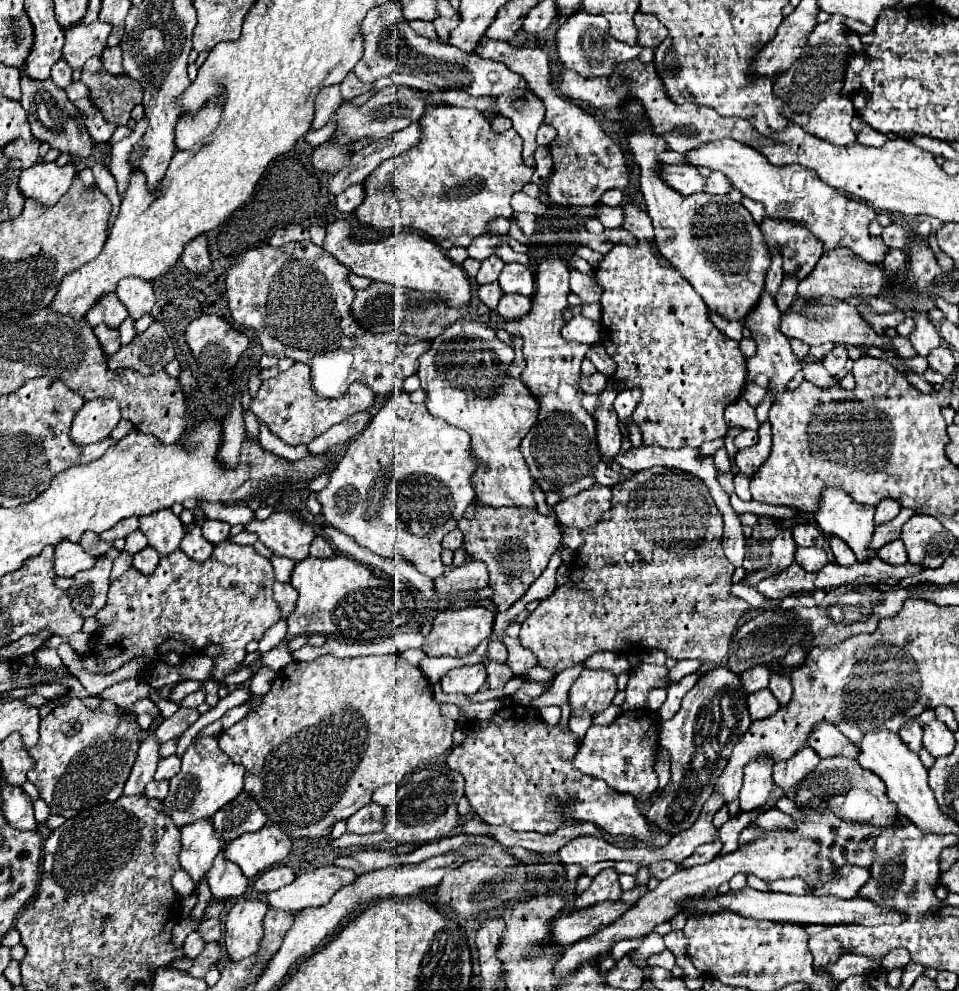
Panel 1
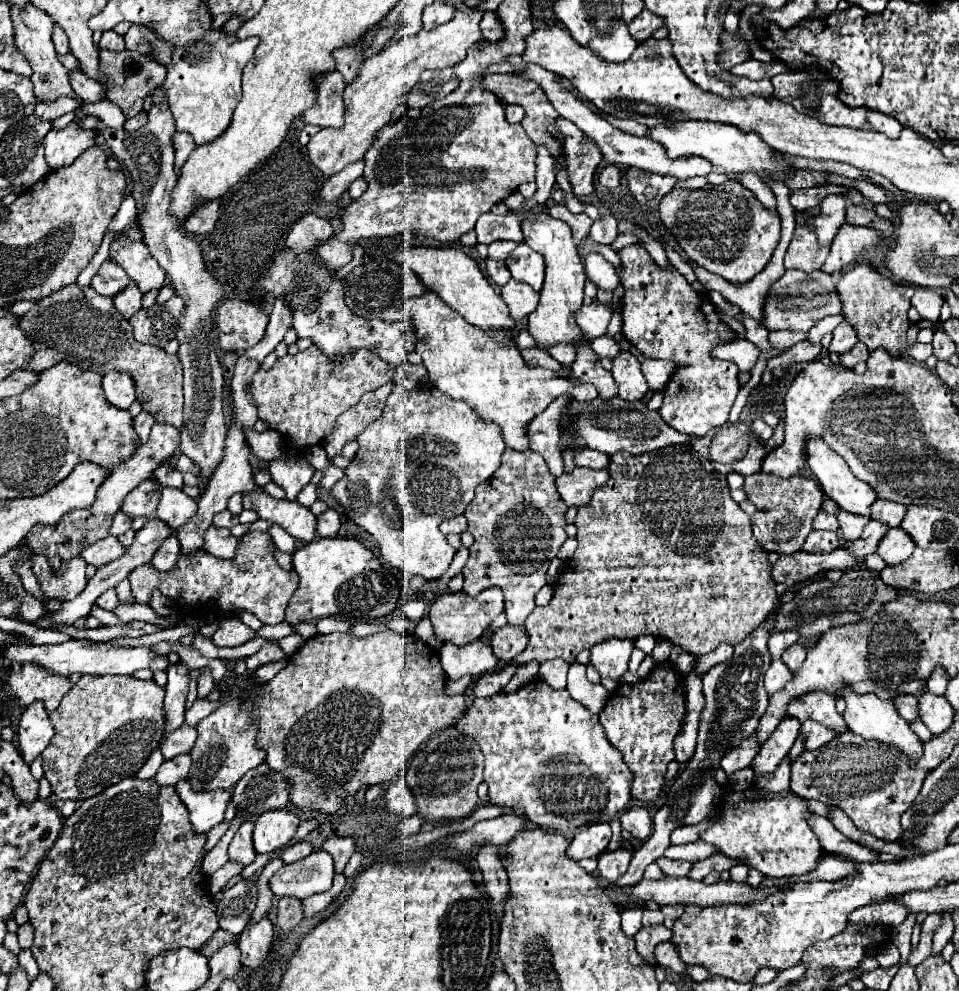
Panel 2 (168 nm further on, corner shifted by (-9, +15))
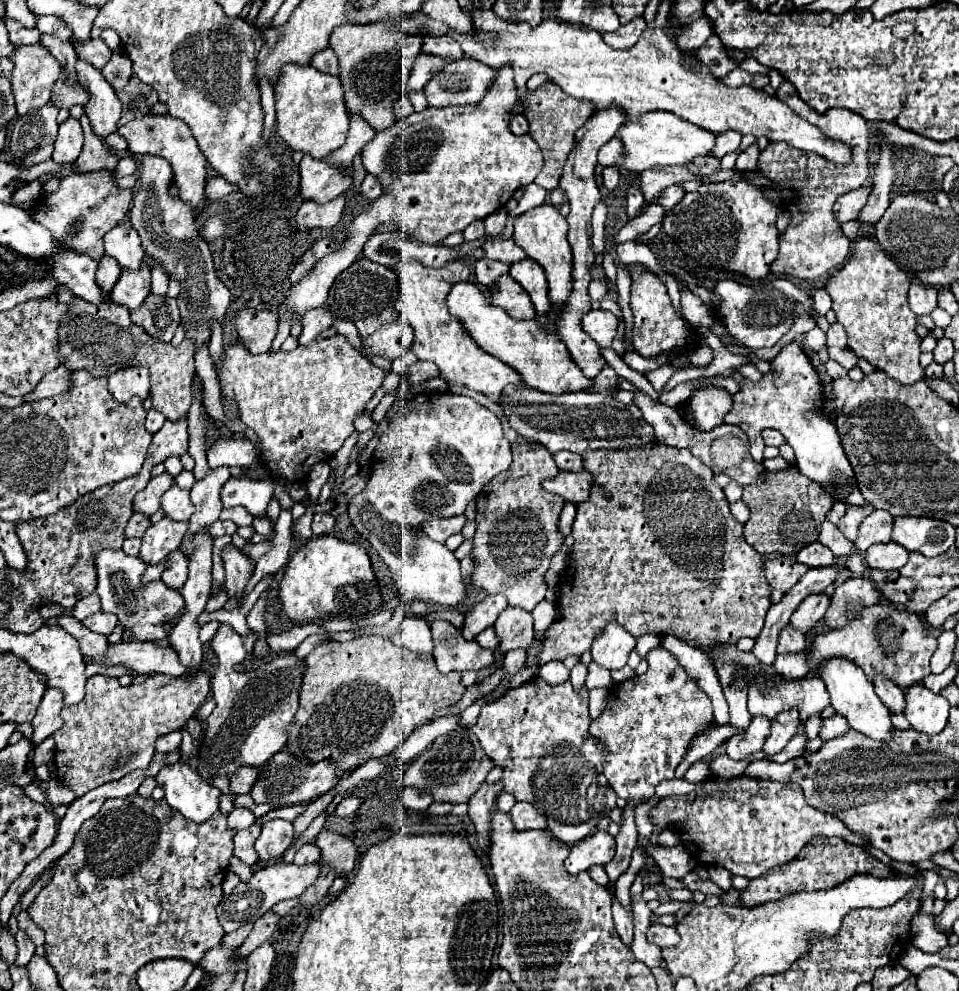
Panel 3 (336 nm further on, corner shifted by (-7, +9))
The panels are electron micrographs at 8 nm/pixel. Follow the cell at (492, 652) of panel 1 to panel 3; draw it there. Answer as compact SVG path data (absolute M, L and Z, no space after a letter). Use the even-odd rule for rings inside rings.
M513 444L513 462L507 472L497 474L485 488L483 494L477 498L477 530L473 536L473 574L471 584L481 590L483 594L505 594L509 606L523 608L531 612L543 598L545 598L545 572L549 568L551 556L561 550L563 546L563 534L559 532L559 516L565 506L563 498L555 494L547 494L541 488L543 480L555 478L559 468L555 466L553 454L545 448L531 448L527 444Z

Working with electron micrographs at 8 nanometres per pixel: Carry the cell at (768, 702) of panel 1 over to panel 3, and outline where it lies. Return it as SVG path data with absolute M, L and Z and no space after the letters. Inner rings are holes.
M805 652L803 654L785 654L785 656L779 654L773 668L783 680L799 680L807 672Z

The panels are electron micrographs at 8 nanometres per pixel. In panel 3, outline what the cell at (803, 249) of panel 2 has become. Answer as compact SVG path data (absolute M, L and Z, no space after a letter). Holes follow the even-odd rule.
M783 80L775 92L775 96L789 108L797 106L795 112L803 120L811 122L813 126L819 126L823 130L823 134L827 134L829 138L839 138L843 142L851 142L851 146L855 146L853 164L847 164L847 166L835 166L821 156L812 152L802 152L781 141L770 141L759 156L757 166L759 166L761 174L767 176L769 180L773 180L773 188L777 192L781 192L781 196L783 196L783 208L791 214L789 228L779 238L779 254L777 254L775 262L771 264L771 270L775 274L783 274L783 276L815 280L815 278L821 278L823 274L827 274L829 270L835 270L837 266L841 266L845 262L845 258L849 256L851 242L841 232L841 226L835 222L831 208L833 208L837 196L841 196L849 190L861 188L865 184L865 180L869 178L869 162L867 162L869 126L859 114L845 110L845 108L831 108L825 114L819 114L819 112L811 110L803 100L797 100L797 98L793 100L795 94L797 94L795 88L787 80Z

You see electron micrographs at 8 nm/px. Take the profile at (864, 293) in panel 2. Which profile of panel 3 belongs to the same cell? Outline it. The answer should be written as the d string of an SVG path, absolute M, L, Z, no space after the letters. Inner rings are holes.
M865 238L855 242L849 262L835 272L825 286L827 294L833 298L837 322L847 330L847 346L901 384L915 384L923 378L923 368L919 364L921 338L915 334L917 316L907 306L909 284L907 274L897 262L893 262L875 240Z

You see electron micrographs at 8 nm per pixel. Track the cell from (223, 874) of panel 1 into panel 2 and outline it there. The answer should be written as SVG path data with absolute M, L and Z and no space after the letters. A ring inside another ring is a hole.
M245 820L241 824L241 828L235 832L235 838L231 840L229 844L229 860L235 860L235 862L241 862L241 864L251 864L257 856L255 848L253 848L253 822L251 820Z

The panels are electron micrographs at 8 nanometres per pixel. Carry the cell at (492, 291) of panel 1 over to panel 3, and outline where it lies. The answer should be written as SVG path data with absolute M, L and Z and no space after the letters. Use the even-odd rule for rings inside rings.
M481 258L477 260L475 264L475 276L477 276L477 282L483 286L483 288L495 288L497 280L509 272L509 266L503 264L503 262L495 262L495 260L487 260L487 258Z

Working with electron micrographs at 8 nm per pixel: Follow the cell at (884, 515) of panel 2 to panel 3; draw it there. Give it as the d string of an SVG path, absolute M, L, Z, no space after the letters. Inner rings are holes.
M873 510L861 524L859 536L855 540L855 548L859 552L865 552L871 544L877 542L889 542L891 540L891 528L893 528L893 516L885 510Z

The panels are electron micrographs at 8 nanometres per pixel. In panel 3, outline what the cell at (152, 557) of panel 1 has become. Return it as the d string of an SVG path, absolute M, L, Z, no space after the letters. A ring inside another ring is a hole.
M175 550L165 558L165 572L161 580L169 588L175 588L175 590L183 588L183 582L187 580L187 558L181 550Z

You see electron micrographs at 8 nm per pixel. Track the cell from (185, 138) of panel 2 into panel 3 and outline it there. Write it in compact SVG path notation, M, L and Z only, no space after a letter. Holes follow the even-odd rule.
M143 116L141 120L131 120L117 130L129 144L133 154L155 154L163 156L173 166L173 176L179 188L179 198L191 206L193 214L199 216L205 210L205 178L207 178L207 160L197 148L197 142L191 130L177 118L165 116Z

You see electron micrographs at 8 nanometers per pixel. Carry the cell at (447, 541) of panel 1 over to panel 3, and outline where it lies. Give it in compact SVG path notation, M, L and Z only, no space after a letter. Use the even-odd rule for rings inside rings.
M455 516L455 518L447 518L447 520L429 520L425 522L425 534L437 542L445 542L449 536L461 532L461 528L465 526L467 516Z

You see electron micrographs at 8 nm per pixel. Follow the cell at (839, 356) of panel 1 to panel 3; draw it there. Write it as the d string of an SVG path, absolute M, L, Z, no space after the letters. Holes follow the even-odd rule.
M833 322L827 330L827 346L845 348L847 346L847 332L839 322Z

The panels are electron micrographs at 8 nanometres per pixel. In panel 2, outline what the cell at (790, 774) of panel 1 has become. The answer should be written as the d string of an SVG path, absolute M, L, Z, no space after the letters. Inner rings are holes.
M807 720L801 724L801 734L805 736L805 750L815 750L819 746L825 746L831 738L835 738L835 732L829 732L825 724L817 724L813 720Z

